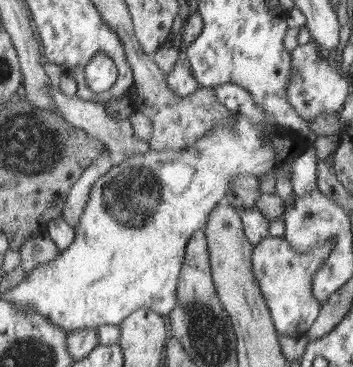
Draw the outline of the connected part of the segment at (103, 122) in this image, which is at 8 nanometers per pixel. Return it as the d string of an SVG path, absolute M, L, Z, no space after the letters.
M49 85L49 96L53 100L53 104L58 108L58 112L64 120L77 129L81 129L87 134L90 134L95 140L101 141L110 150L110 157L113 164L121 164L135 156L136 154L144 154L150 150L150 144L147 141L140 142L135 137L131 121L129 117L126 120L116 121L107 113L107 104L93 103L90 101L83 101L77 97L77 94L66 93L61 86Z

